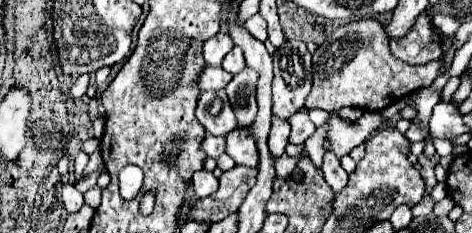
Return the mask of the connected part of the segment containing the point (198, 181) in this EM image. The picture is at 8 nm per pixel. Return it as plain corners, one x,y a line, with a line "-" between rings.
196,171
194,173
194,177
192,177
192,187
194,187
194,191
196,191
196,197
198,199
202,199
202,197
208,197
208,195
212,195
216,189
218,189
218,179
212,175
212,173
208,173
208,171

